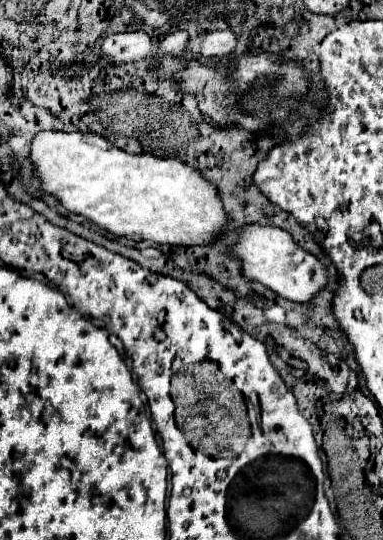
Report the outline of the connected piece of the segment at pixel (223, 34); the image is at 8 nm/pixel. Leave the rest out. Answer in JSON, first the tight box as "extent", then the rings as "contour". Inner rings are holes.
{"extent":[201,31,237,57],"contour":[[[211,31],[205,33],[201,41],[201,55],[203,57],[225,57],[235,51],[237,45],[237,35],[233,31]]]}

